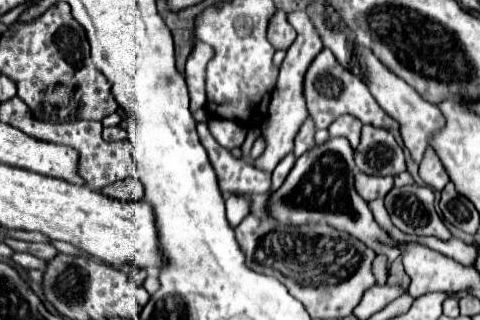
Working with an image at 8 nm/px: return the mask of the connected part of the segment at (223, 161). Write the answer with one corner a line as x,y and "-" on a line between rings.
204,122
198,124
198,136
208,150
208,158
216,170
222,192
238,194
266,194
270,190
270,174
254,168
242,158
234,158
226,148
218,146

